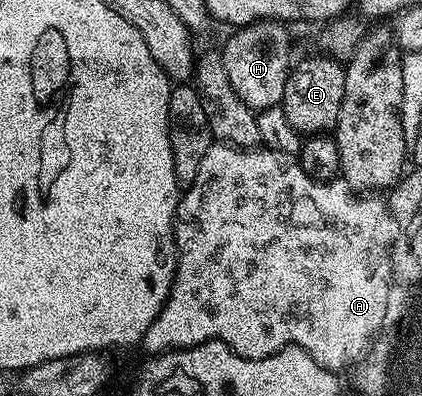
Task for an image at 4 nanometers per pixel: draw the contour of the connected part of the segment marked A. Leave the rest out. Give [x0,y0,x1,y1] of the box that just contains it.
[140,141,390,372]

